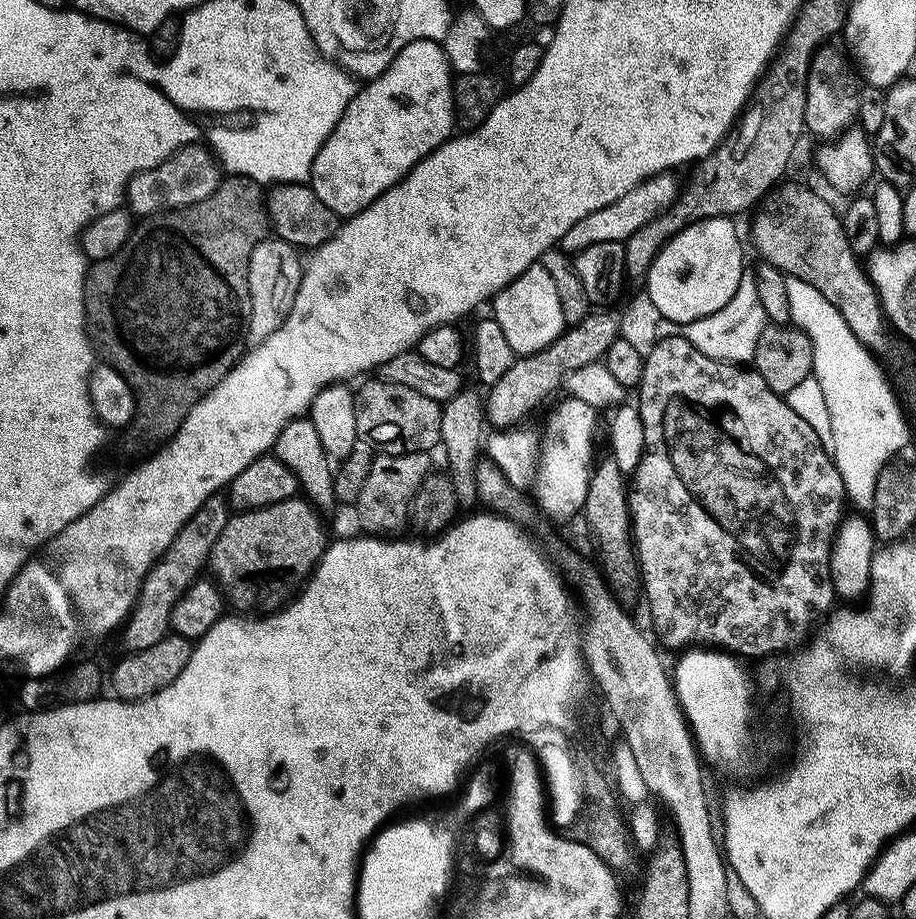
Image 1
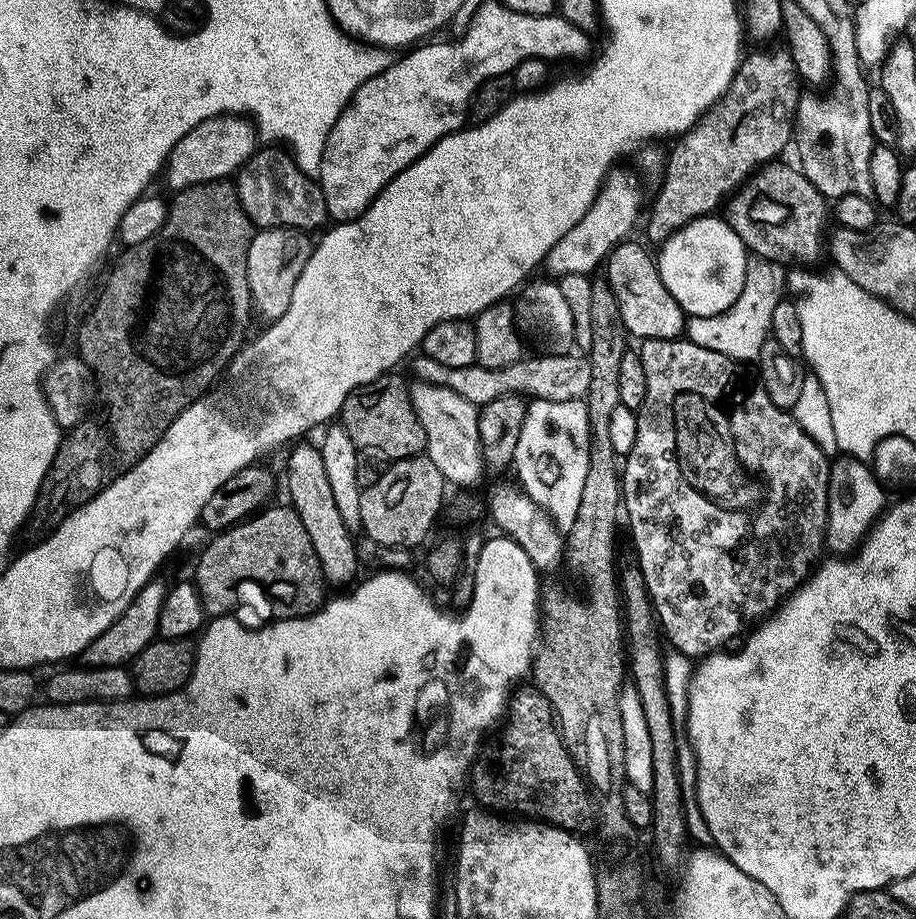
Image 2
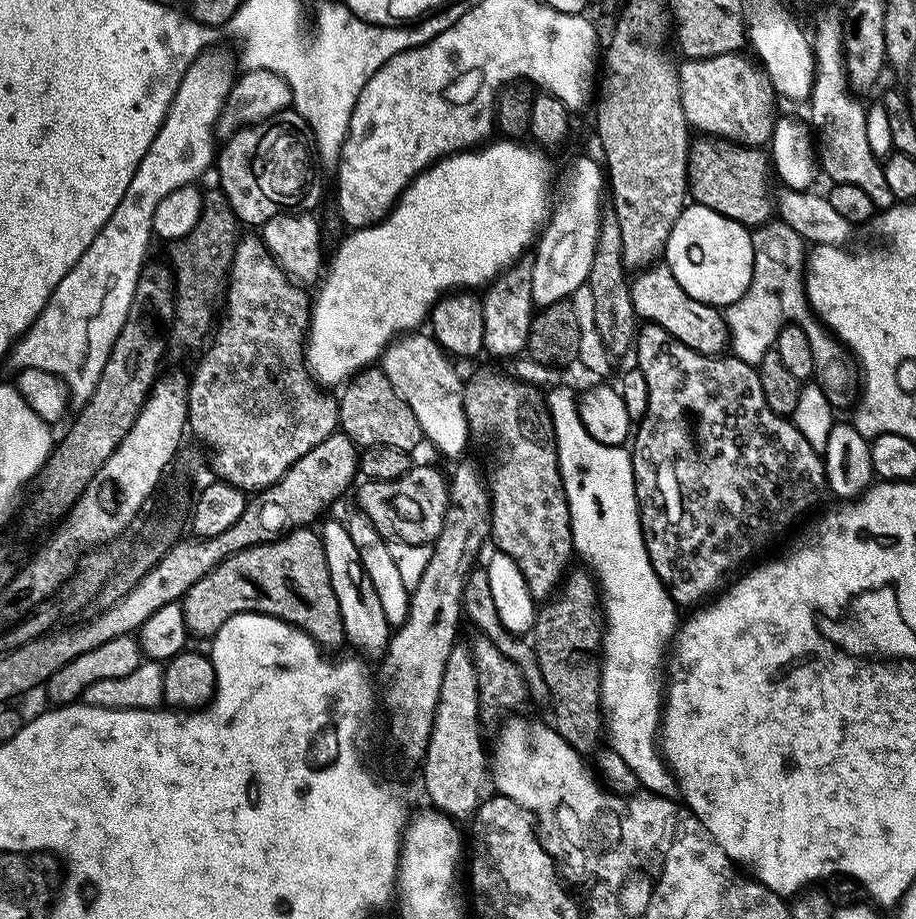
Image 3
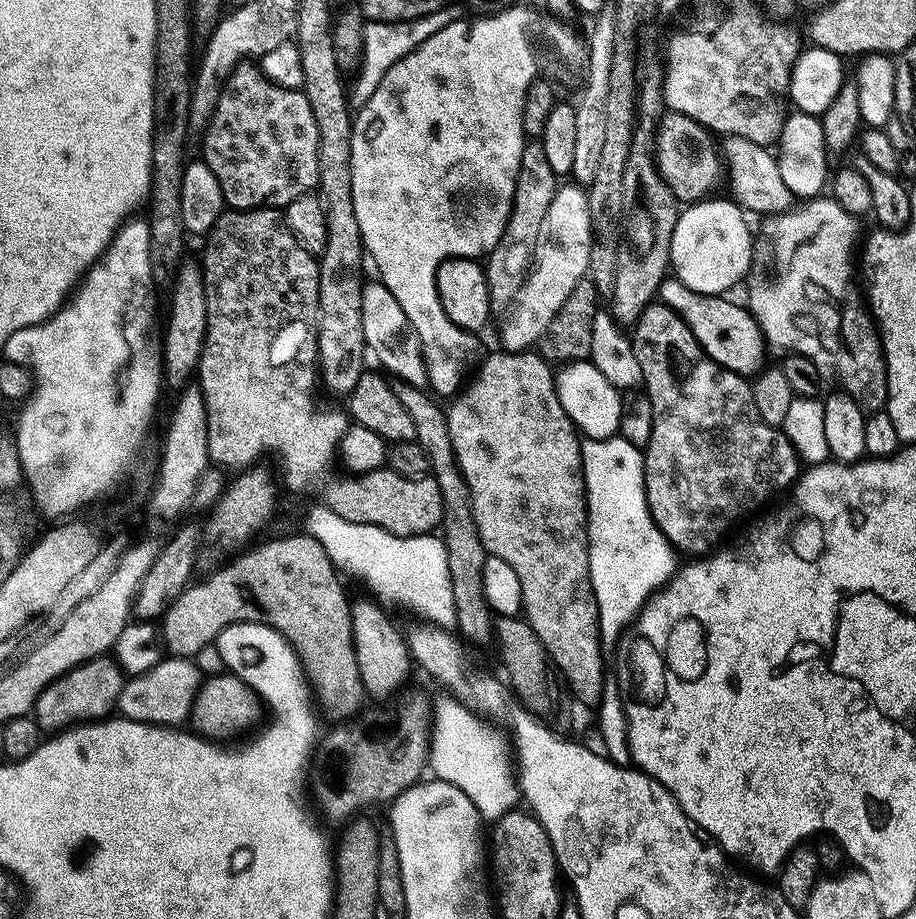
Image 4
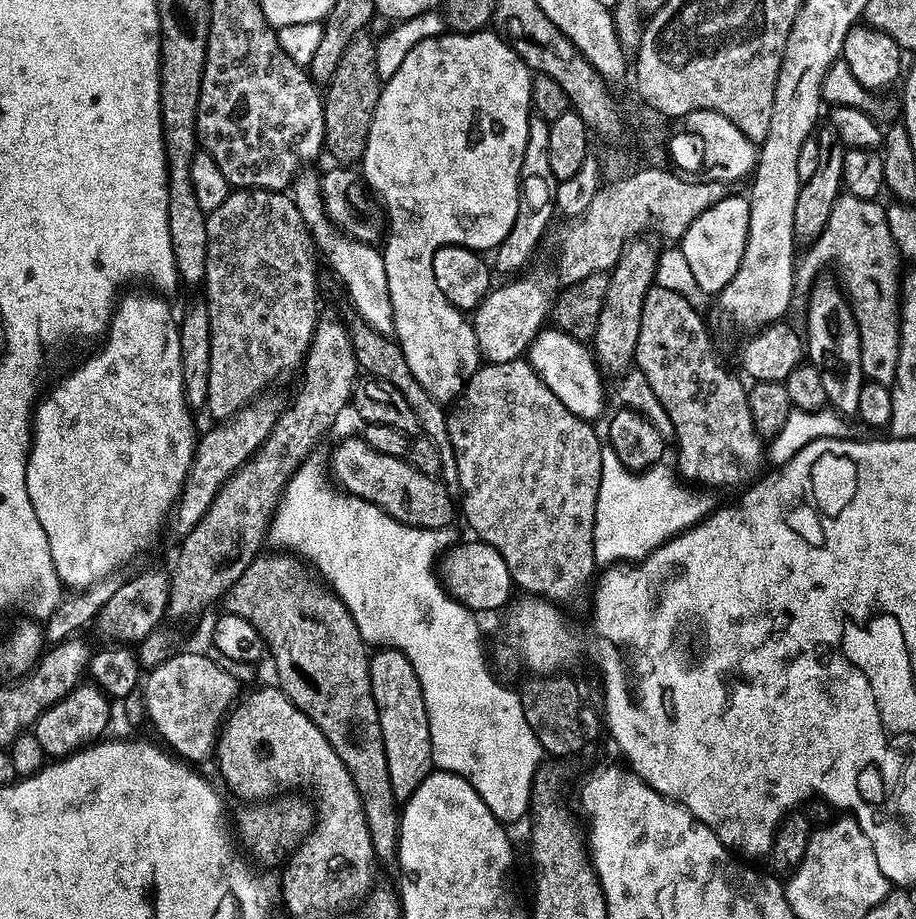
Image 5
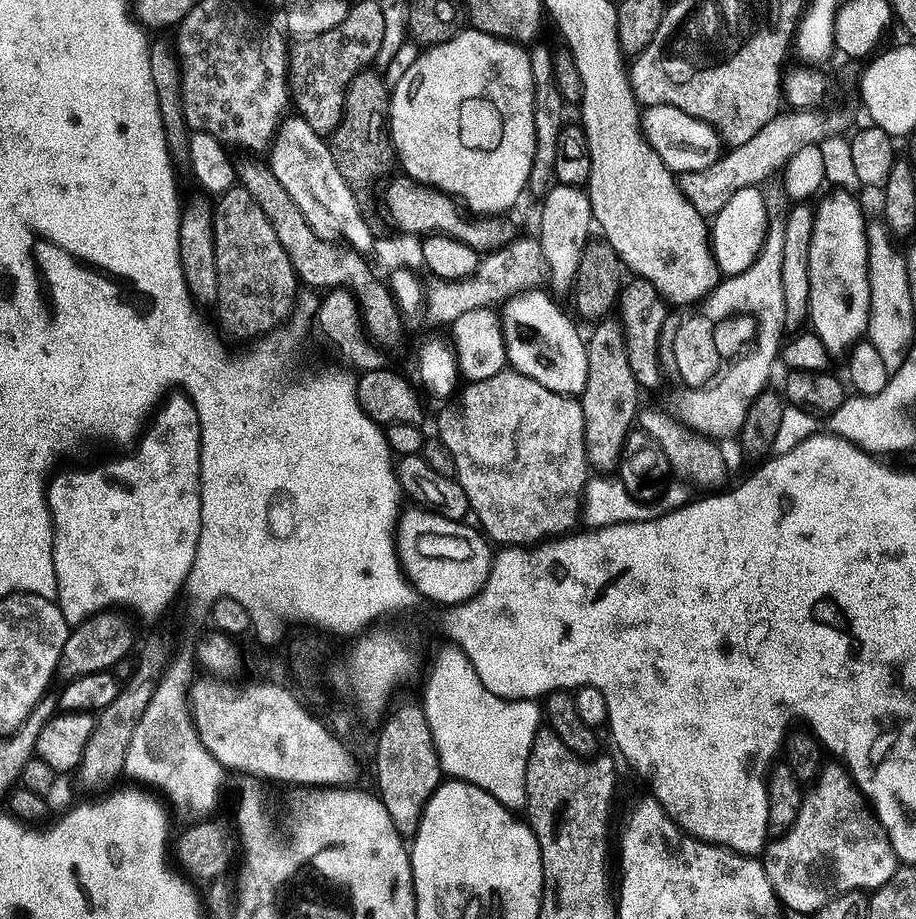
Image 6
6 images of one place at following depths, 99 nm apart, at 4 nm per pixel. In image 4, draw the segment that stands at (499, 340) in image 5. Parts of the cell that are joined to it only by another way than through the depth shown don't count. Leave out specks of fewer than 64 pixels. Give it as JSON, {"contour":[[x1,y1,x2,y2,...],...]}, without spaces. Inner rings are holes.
{"contour":[[580,186,561,187,554,198,554,203,546,213,546,223,542,225,542,238,538,242,536,263,532,265,532,273,528,275,526,286,522,286,520,297,516,299,507,313,508,321,500,332,500,340,510,352,527,352,539,345,540,339,546,334,549,326,558,317,559,312,567,304,567,300,581,291,580,283,586,280,594,263,594,221,592,207,588,204,588,193]]}

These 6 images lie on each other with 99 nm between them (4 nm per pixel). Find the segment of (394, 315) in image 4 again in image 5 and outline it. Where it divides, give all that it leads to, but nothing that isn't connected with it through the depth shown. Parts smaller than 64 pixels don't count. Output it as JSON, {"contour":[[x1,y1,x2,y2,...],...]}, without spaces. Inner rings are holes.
{"contour":[[312,170,301,171,294,185,294,199,304,219,304,225,308,227,319,255,321,257,324,255,328,259,329,266,336,271,337,278,344,283,348,296,352,299,357,314,360,315,359,319,374,329,378,335,391,337,396,331,396,318,394,302,390,298,390,278,386,278,384,253,379,247,353,239,347,231,341,230,333,223,324,208,321,177,308,171]]}

